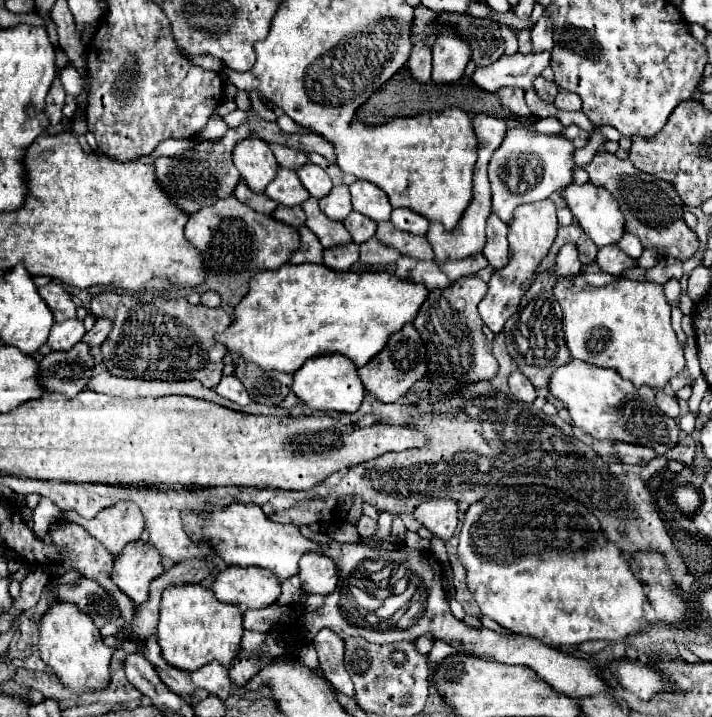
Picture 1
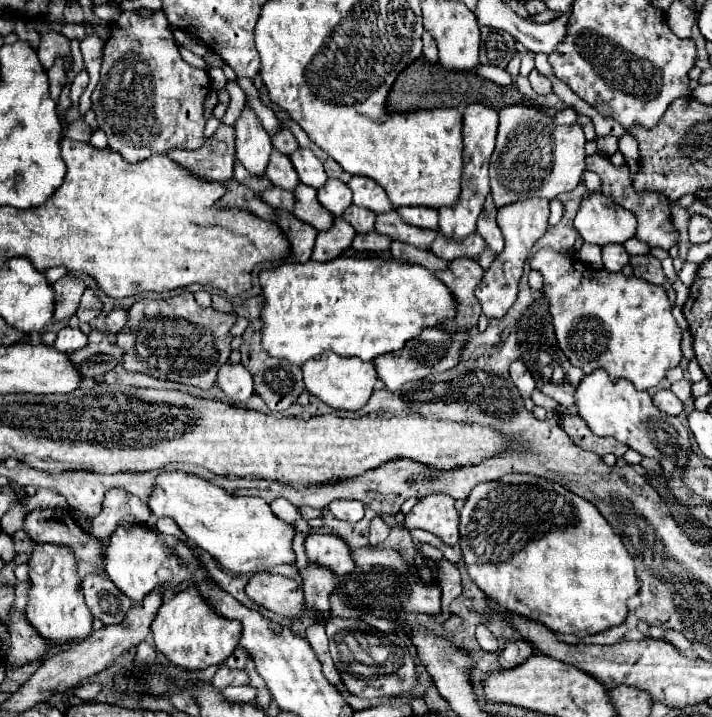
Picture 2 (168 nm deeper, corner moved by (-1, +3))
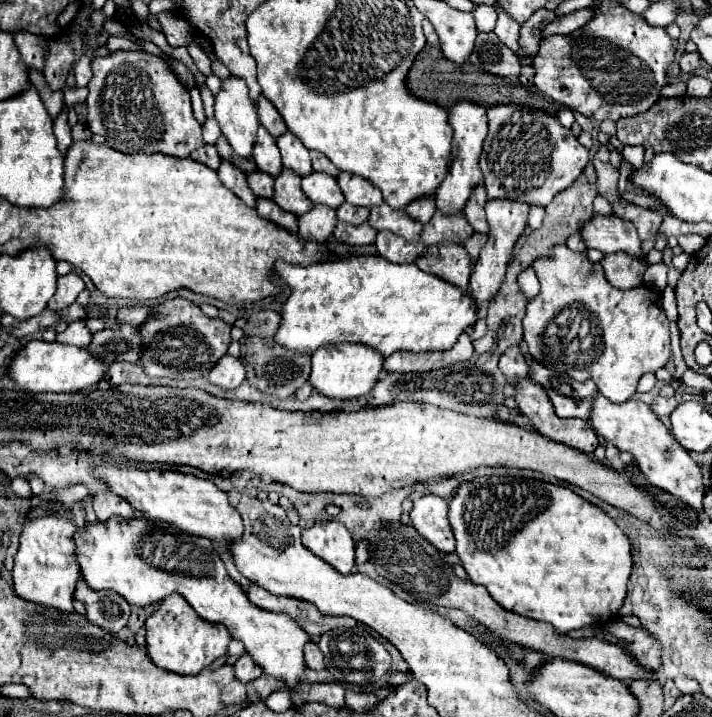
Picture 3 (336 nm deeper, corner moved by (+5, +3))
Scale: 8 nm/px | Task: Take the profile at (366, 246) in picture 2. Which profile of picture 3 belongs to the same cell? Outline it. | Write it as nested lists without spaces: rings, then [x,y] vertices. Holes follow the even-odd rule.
[[[366,221],[362,225],[338,223],[334,237],[342,243],[348,243],[348,245],[370,245],[376,239],[376,231]]]

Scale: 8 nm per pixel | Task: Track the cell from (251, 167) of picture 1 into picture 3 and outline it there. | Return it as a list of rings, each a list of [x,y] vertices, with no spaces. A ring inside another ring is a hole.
[[[230,75],[228,79],[222,81],[222,89],[214,95],[214,119],[218,121],[218,125],[222,129],[222,135],[228,139],[232,149],[242,157],[250,157],[260,123],[258,123],[256,105],[248,97],[248,87],[246,87],[244,81],[240,81],[240,77]]]

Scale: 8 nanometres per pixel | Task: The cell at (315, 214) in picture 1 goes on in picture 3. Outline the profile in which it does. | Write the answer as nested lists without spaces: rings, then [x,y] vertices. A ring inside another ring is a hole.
[[[286,167],[280,171],[280,175],[276,177],[274,183],[274,203],[278,203],[284,211],[294,213],[296,217],[304,215],[310,211],[312,201],[304,195],[302,187],[300,187],[300,175],[296,175],[294,171],[288,171]]]

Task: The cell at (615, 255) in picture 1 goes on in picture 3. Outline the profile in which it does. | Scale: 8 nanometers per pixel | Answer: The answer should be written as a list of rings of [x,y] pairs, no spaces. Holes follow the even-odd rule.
[[[626,253],[606,255],[602,261],[602,267],[606,271],[606,279],[616,289],[640,287],[644,271],[646,271],[646,263],[642,263],[640,259],[632,259]]]

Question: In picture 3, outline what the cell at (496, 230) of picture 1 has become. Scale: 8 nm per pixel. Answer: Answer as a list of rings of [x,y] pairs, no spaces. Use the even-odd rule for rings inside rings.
[[[478,183],[472,189],[472,195],[470,195],[468,203],[464,205],[464,215],[466,215],[468,223],[472,225],[472,229],[478,231],[478,233],[486,233],[488,231],[488,223],[486,223],[486,217],[484,217],[484,203],[486,201],[488,201],[486,189],[484,189],[482,183]]]

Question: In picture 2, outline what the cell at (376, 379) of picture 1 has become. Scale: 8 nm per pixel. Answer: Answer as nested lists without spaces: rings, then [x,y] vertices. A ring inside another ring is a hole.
[[[426,327],[426,329],[422,329],[422,333],[418,337],[410,339],[410,343],[406,343],[406,347],[402,347],[402,351],[394,351],[390,355],[382,355],[382,357],[374,359],[378,379],[384,383],[384,387],[388,391],[396,393],[410,381],[418,381],[428,375],[452,369],[458,363],[466,341],[468,341],[468,337],[462,333],[450,337],[442,331],[438,331],[438,327]]]

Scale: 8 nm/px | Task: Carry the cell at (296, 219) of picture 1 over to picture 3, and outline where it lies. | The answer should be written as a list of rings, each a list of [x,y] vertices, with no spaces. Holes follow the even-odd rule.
[[[258,169],[254,173],[248,175],[248,185],[250,189],[254,191],[256,197],[266,197],[266,199],[272,199],[274,195],[274,179],[268,175],[268,173],[260,173]]]

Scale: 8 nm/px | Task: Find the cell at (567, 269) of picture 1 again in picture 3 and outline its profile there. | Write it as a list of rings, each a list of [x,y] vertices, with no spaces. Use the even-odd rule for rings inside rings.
[[[526,269],[522,275],[520,275],[520,287],[524,291],[524,295],[528,295],[528,299],[534,299],[540,291],[540,281],[534,273],[534,269]]]

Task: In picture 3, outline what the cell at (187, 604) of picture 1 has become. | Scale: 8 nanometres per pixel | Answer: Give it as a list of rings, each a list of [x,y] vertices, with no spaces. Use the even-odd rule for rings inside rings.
[[[168,595],[148,619],[146,619],[146,649],[152,659],[162,669],[180,675],[194,675],[210,667],[218,657],[226,655],[230,635],[224,625],[208,623],[196,615],[182,595]]]

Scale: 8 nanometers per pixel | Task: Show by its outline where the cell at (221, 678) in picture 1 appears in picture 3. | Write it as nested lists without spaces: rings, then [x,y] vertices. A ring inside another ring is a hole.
[[[248,653],[242,655],[242,657],[234,663],[234,671],[236,671],[236,679],[242,681],[242,683],[248,683],[248,681],[254,681],[254,679],[262,677],[260,667],[256,667],[256,663],[252,663],[252,657],[250,657]]]

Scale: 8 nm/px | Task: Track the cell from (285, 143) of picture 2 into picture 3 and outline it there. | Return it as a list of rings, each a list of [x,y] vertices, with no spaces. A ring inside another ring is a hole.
[[[260,95],[258,103],[256,103],[256,109],[258,109],[258,119],[260,119],[260,123],[266,127],[266,131],[268,131],[274,139],[288,131],[288,127],[286,127],[286,123],[282,121],[280,113],[276,111],[276,107],[272,107],[272,103],[270,103],[266,97]]]

